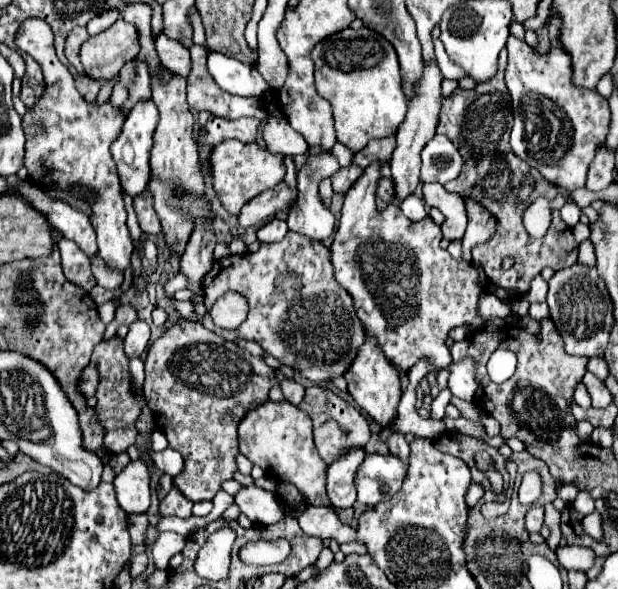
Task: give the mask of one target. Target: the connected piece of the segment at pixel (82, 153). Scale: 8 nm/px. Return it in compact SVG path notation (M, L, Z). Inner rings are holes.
M25 20L17 32L17 46L41 64L46 86L43 96L23 116L23 130L27 134L24 166L29 178L37 186L69 192L75 198L89 202L89 220L97 232L99 256L109 268L125 270L131 264L133 250L129 250L129 242L133 240L125 224L127 212L123 208L123 192L109 152L111 142L121 132L125 114L109 100L99 106L95 102L87 102L79 94L73 76L57 58L53 32L43 20Z

